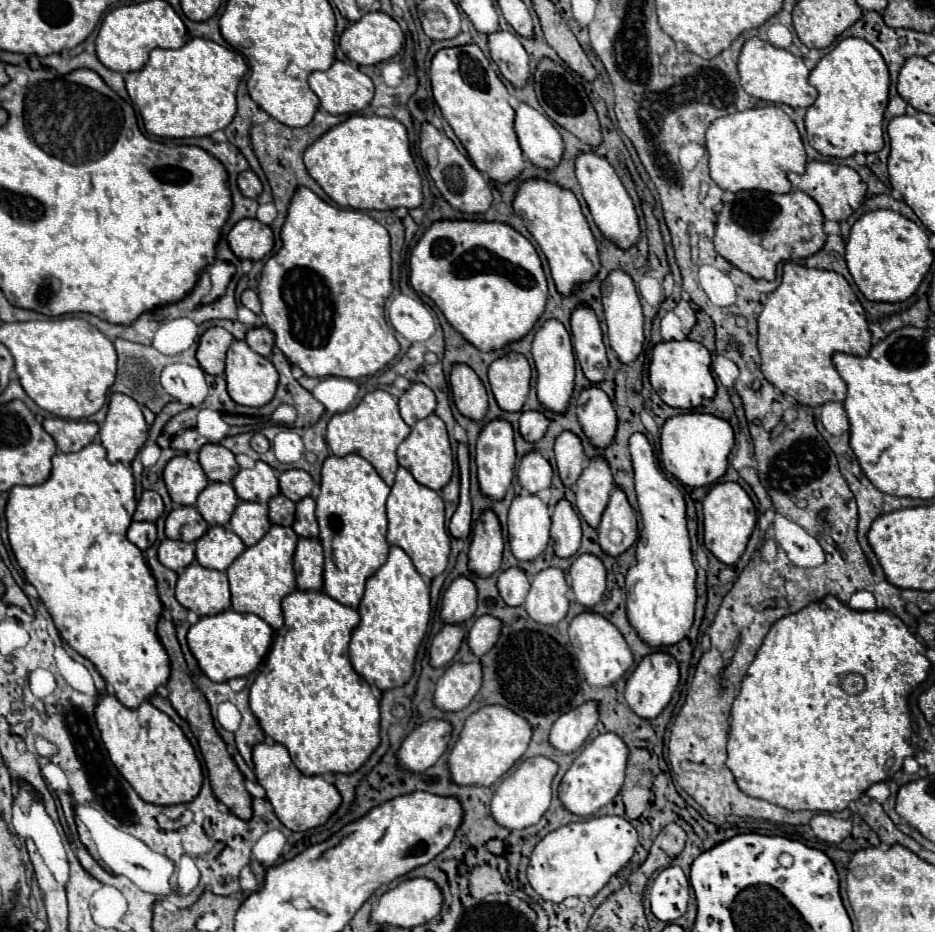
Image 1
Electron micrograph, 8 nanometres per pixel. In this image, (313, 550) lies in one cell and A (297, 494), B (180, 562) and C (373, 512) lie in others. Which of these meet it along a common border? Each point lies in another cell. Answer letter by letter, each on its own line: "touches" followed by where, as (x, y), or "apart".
A: apart
B: apart
C: touches (323, 562)

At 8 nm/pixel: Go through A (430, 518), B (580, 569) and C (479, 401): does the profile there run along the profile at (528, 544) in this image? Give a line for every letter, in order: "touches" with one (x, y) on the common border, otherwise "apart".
A: apart
B: apart
C: apart

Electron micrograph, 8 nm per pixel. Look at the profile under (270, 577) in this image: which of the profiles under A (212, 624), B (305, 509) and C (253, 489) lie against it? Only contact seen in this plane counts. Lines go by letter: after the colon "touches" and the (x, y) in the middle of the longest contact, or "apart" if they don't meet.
A: touches (255, 615)
B: touches (295, 531)
C: apart

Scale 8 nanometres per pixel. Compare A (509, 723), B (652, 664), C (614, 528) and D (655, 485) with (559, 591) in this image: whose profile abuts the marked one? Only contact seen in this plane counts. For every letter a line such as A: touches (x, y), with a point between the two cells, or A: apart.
A: apart
B: apart
C: apart
D: apart

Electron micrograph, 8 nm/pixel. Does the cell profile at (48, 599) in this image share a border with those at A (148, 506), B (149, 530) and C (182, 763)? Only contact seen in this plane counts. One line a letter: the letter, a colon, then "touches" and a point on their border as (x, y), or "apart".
A: touches (134, 511)
B: touches (131, 541)
C: touches (123, 703)

